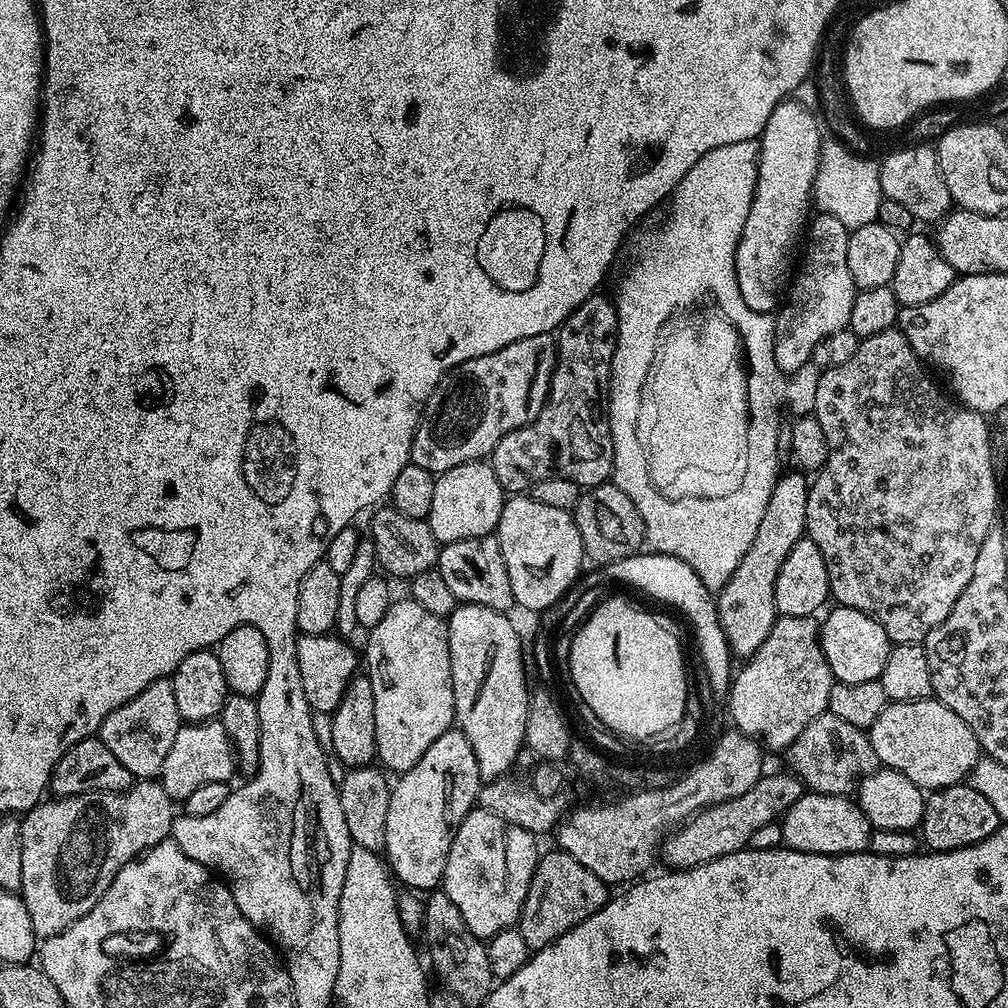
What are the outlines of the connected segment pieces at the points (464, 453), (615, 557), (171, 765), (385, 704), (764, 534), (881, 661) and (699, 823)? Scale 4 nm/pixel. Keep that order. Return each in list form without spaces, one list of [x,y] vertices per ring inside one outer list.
[[[534,334],[534,338],[518,338],[518,342],[510,342],[510,346],[494,350],[494,354],[482,354],[451,368],[440,379],[439,386],[420,416],[420,425],[416,427],[416,436],[412,440],[411,463],[422,466],[422,470],[427,472],[439,474],[466,462],[491,457],[494,446],[498,446],[498,442],[502,442],[510,430],[518,430],[540,416],[544,403],[548,401],[555,365],[555,335]]]
[[[611,482],[583,489],[574,509],[574,519],[578,534],[582,534],[584,555],[591,563],[593,560],[596,564],[607,566],[635,556],[645,547],[642,514],[638,514],[634,502],[630,502],[630,498],[626,498],[626,494],[622,494],[622,490]]]
[[[219,719],[206,720],[202,724],[185,723],[178,730],[178,738],[174,742],[174,746],[170,750],[170,754],[166,754],[166,762],[164,763],[164,771],[162,773],[162,783],[166,794],[174,802],[182,802],[194,790],[198,790],[198,786],[206,786],[206,782],[228,782],[231,781],[232,771],[237,771],[236,751],[232,748],[230,738],[226,734],[223,725]]]
[[[404,598],[392,603],[390,610],[386,610],[386,618],[370,629],[367,636],[368,645],[364,652],[362,648],[362,660],[368,663],[366,672],[372,677],[374,686],[376,755],[389,773],[408,772],[418,758],[422,758],[422,754],[426,754],[426,750],[430,750],[430,746],[434,746],[434,742],[438,742],[438,738],[442,738],[442,734],[453,727],[456,718],[448,625],[441,617],[429,614],[423,606],[418,606],[418,602]]]
[[[799,470],[791,471],[785,471],[776,477],[774,494],[770,494],[770,502],[766,502],[766,514],[762,514],[762,522],[758,526],[754,542],[750,542],[750,550],[746,550],[742,562],[738,562],[738,570],[734,570],[730,582],[726,582],[726,586],[716,596],[718,618],[722,622],[726,642],[736,658],[752,656],[758,646],[762,646],[762,642],[770,638],[770,630],[778,615],[774,598],[778,570],[782,570],[786,554],[794,550],[794,542],[803,540],[806,536],[804,523],[810,480]]]
[[[833,607],[828,617],[823,617],[820,626],[822,654],[830,666],[833,677],[839,683],[870,682],[879,680],[886,666],[890,641],[886,630],[866,614],[853,608]]]
[[[769,771],[758,782],[754,782],[746,794],[738,794],[738,798],[704,808],[679,828],[672,829],[662,841],[662,860],[668,863],[665,865],[672,870],[693,868],[714,862],[726,854],[744,851],[751,836],[760,827],[777,823],[790,810],[790,806],[794,806],[794,802],[805,795],[806,789],[800,777],[791,771],[783,771]]]

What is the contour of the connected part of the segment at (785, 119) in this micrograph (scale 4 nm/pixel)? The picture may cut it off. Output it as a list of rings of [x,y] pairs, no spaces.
[[[795,98],[782,100],[774,110],[774,114],[770,114],[764,127],[764,133],[758,138],[760,166],[754,190],[754,202],[750,206],[750,215],[746,218],[746,226],[742,230],[742,238],[738,242],[736,251],[738,290],[742,298],[746,298],[746,306],[750,306],[750,310],[775,313],[790,284],[790,273],[794,268],[792,255],[797,255],[796,243],[801,243],[802,233],[810,220],[808,206],[810,208],[813,203],[813,184],[816,171],[819,170],[822,145],[821,121],[818,116],[818,121],[816,121],[814,113],[816,112],[811,107],[800,104]]]

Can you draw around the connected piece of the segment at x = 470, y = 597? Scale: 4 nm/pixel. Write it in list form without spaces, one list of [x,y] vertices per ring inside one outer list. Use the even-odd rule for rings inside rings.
[[[495,535],[462,538],[458,542],[443,545],[438,567],[442,579],[460,604],[477,604],[502,613],[507,613],[508,607],[513,607],[510,574],[506,574],[506,562],[502,562],[502,550]]]

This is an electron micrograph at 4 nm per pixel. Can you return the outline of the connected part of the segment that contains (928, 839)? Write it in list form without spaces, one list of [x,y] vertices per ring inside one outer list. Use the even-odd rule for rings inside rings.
[[[961,782],[927,793],[918,832],[925,849],[949,852],[966,846],[974,846],[990,838],[990,834],[994,834],[994,830],[998,830],[1001,823],[998,810],[994,810],[993,804],[985,796],[978,794],[978,790],[974,790],[971,783]]]

